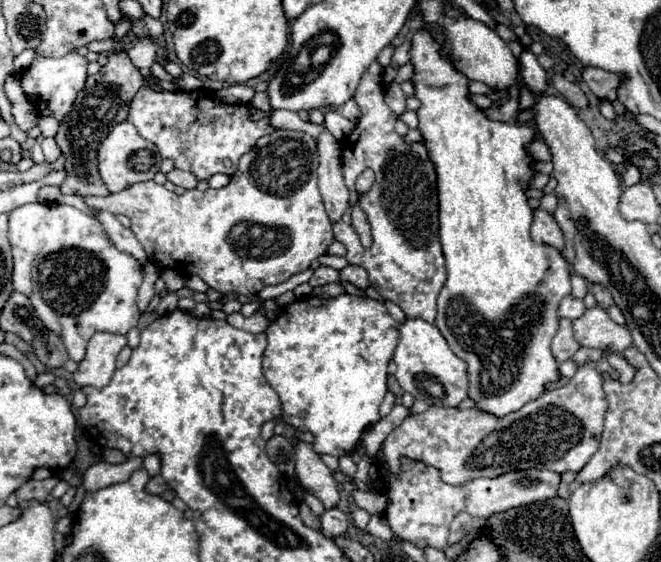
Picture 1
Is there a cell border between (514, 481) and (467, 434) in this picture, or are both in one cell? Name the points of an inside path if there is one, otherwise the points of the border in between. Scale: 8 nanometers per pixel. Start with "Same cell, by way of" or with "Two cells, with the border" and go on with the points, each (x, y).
Two cells, with the border (463, 486), (467, 482), (472, 482), (476, 479), (495, 479), (509, 472), (530, 470), (531, 468), (547, 469), (553, 472)

